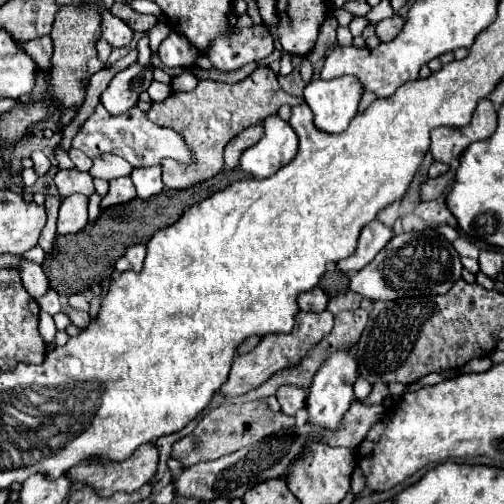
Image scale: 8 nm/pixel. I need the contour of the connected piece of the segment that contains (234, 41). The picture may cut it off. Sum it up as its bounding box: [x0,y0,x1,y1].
[208,24,274,70]

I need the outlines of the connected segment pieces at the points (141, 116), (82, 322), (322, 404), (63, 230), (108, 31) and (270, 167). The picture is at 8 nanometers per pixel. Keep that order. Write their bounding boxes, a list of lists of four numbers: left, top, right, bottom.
[[72,106,192,168],[62,306,90,328],[306,350,358,430],[58,194,88,234],[102,10,132,48],[240,116,298,178]]

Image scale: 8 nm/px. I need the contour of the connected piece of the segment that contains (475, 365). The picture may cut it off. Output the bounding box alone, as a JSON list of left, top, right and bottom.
[460,356,494,374]

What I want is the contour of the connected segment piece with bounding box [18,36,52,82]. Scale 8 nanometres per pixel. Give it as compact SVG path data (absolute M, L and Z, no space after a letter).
M40 36L40 38L34 38L34 40L26 40L26 42L18 42L18 46L28 52L36 62L38 66L44 70L44 80L48 80L48 68L50 68L50 54L52 54L52 40L50 36Z

